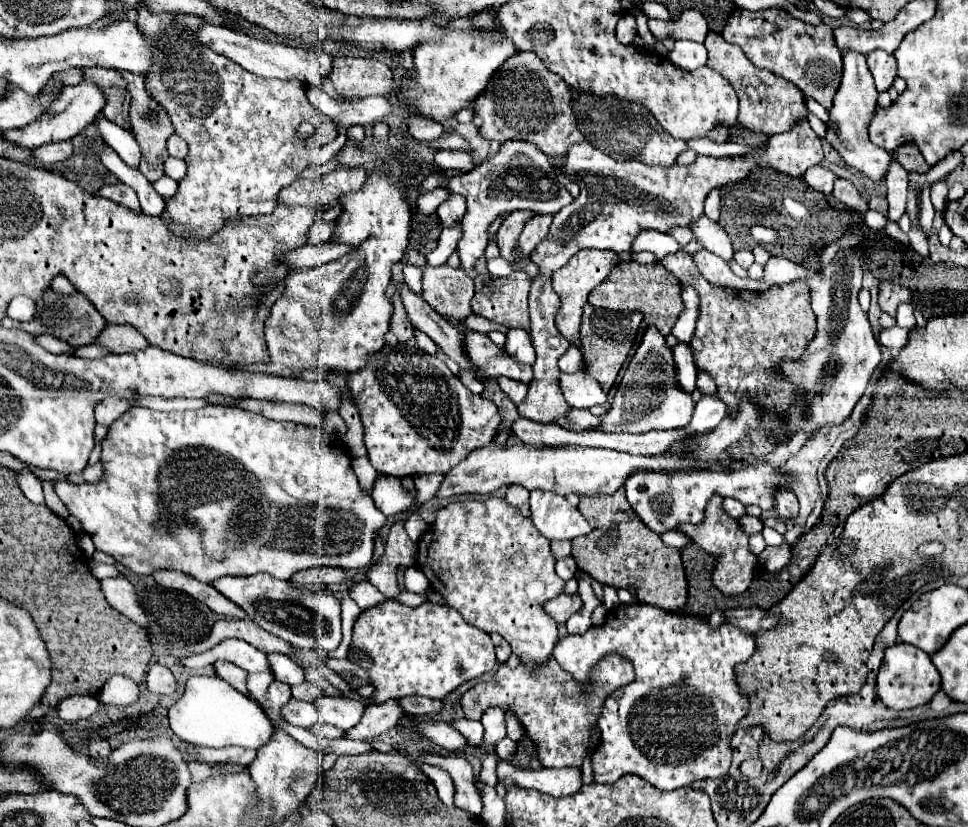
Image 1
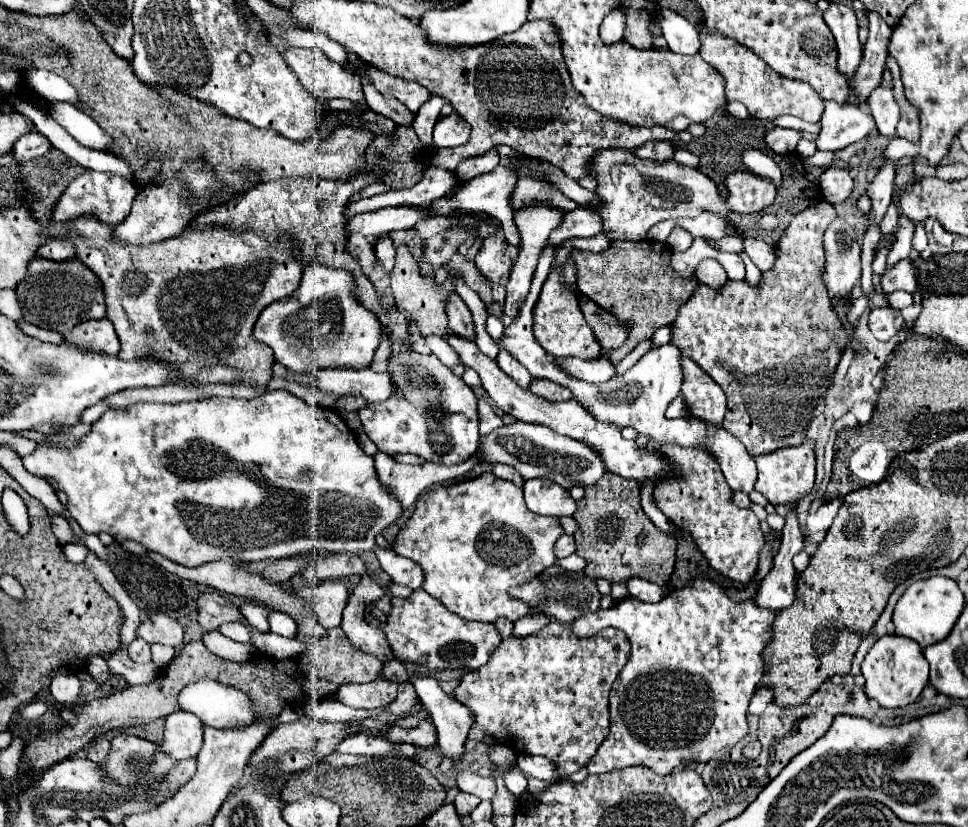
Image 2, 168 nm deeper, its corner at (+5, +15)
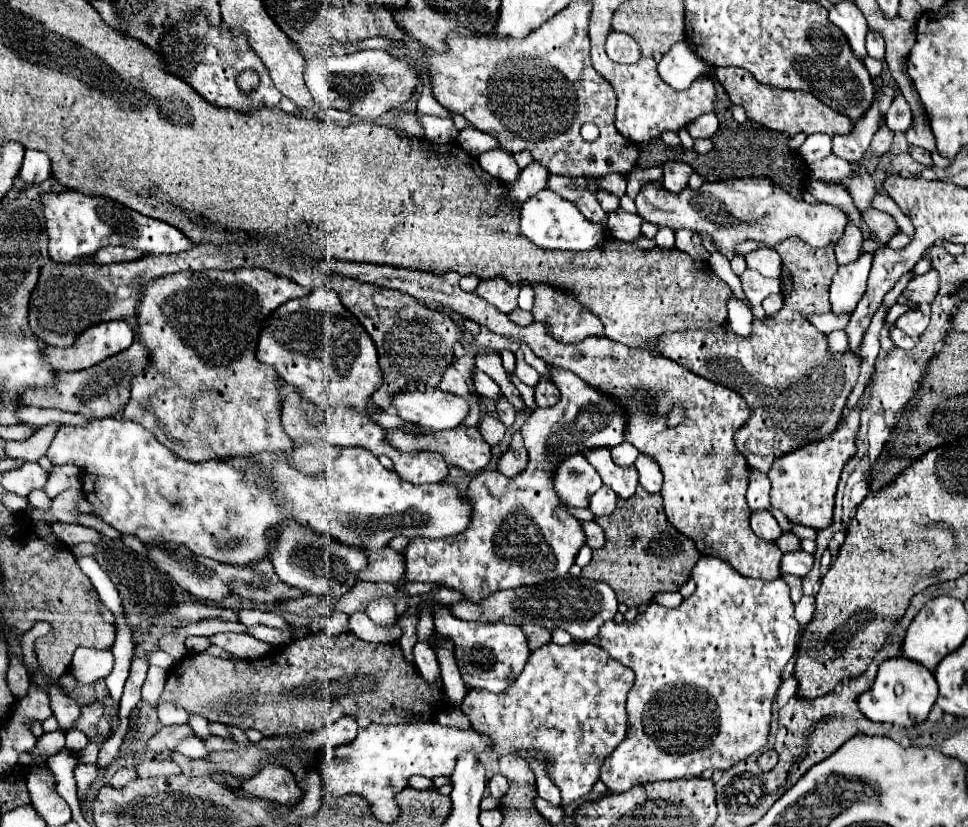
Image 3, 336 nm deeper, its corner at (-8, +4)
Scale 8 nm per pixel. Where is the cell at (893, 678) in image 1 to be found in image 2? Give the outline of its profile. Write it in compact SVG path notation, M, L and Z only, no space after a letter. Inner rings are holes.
M883 636L867 652L861 664L865 676L865 692L869 698L875 698L883 708L899 708L915 702L921 690L929 684L929 664L923 656L921 646L903 636Z

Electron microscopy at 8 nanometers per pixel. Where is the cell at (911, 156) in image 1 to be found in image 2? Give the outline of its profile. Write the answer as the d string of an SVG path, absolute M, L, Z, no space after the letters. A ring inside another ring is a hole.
M889 55L887 57L887 68L891 70L893 74L893 94L895 94L895 100L901 108L901 120L897 124L897 136L899 138L905 138L909 142L919 142L919 116L917 116L917 108L911 106L905 98L905 88L903 88L903 82L901 82L901 74L899 74L899 66L895 59Z

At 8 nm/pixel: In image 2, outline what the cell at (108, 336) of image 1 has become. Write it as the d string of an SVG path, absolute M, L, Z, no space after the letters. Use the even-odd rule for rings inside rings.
M107 318L77 324L69 334L65 334L65 342L79 344L85 348L97 348L99 352L107 354L119 354L119 338Z

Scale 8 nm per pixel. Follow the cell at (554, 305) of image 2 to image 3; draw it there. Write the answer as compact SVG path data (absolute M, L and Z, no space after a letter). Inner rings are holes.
M318 259L314 265L328 275L350 277L376 287L396 289L420 301L448 307L464 319L472 319L478 325L488 327L496 335L516 343L528 343L534 355L544 359L550 367L572 371L602 395L612 397L626 413L624 439L660 465L664 475L660 495L664 499L668 521L680 533L692 537L702 555L720 557L746 577L776 579L780 575L782 551L776 543L764 543L762 539L756 539L754 531L750 529L752 511L746 503L750 467L734 445L734 433L748 421L752 409L736 391L708 379L700 379L670 359L652 355L650 351L612 343L606 337L586 339L584 343L576 343L576 347L556 343L546 333L544 323L518 327L508 319L508 315L496 311L496 307L492 307L488 301L480 299L476 293L462 291L460 285L452 285L440 275L404 267L338 259ZM674 405L680 405L682 413L676 415L672 429L668 429L668 413Z

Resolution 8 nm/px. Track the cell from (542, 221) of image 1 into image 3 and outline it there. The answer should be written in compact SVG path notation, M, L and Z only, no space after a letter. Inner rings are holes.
M486 279L486 281L480 281L474 293L486 299L488 303L492 303L498 311L508 315L514 309L518 309L518 303L516 303L518 289L520 287L512 287L512 283L502 283L502 279Z

